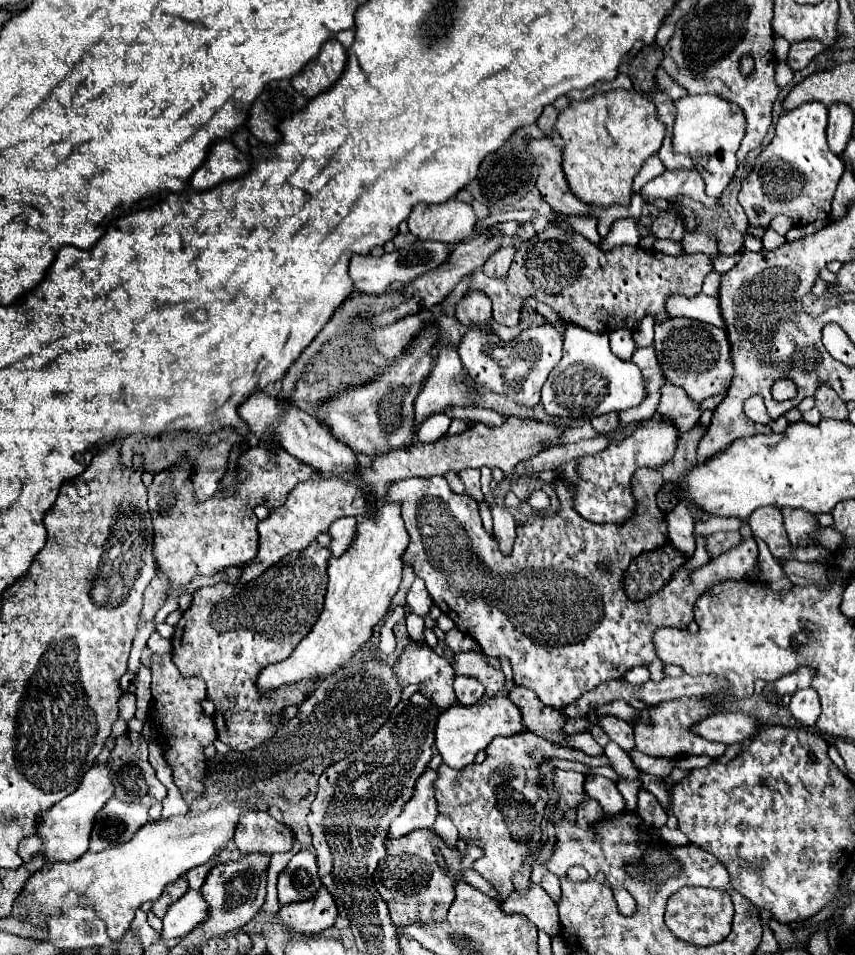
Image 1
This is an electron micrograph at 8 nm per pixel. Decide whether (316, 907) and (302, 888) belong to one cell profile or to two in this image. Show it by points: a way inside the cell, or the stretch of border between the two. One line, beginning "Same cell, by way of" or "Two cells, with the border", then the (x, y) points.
Two cells, with the border (281, 905), (307, 901), (322, 886)

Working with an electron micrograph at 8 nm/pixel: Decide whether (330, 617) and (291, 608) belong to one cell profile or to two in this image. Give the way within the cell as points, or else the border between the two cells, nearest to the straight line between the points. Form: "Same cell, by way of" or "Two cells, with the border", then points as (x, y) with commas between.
Two cells, with the border (258, 681), (260, 673), (268, 665), (288, 659), (298, 646), (298, 643), (302, 641), (316, 624), (324, 608), (329, 579), (327, 566), (331, 556)

